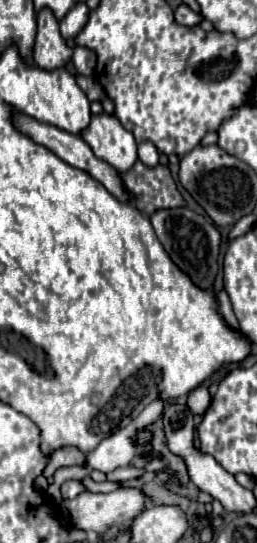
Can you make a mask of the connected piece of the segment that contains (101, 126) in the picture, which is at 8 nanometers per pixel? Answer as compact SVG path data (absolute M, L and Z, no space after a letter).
M105 112L93 114L91 124L81 132L81 138L91 146L93 154L109 162L115 170L125 172L137 160L137 142L115 116Z

